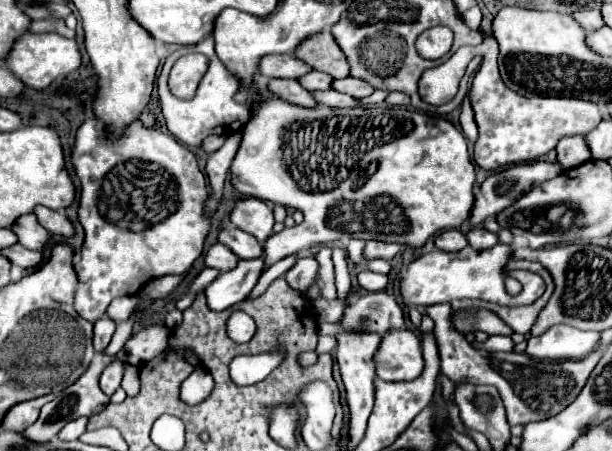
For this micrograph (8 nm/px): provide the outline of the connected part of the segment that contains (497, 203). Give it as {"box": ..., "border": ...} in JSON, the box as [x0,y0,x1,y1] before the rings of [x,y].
{"box":[468,160,562,226],"border":[[[538,160],[538,162],[532,162],[532,164],[530,164],[530,162],[518,164],[518,166],[514,166],[514,168],[508,168],[508,170],[502,170],[502,172],[498,172],[498,174],[488,176],[488,178],[482,182],[482,186],[480,186],[480,196],[482,196],[482,198],[476,198],[476,200],[474,200],[474,206],[472,206],[472,212],[470,212],[470,216],[468,216],[468,222],[470,222],[472,226],[482,224],[484,218],[496,216],[500,210],[508,208],[512,202],[516,202],[516,198],[520,198],[522,194],[526,194],[528,190],[532,190],[532,186],[538,186],[540,182],[550,180],[550,178],[554,178],[554,176],[560,174],[560,172],[562,172],[562,168],[558,166],[558,162],[542,162],[542,160]]]}

